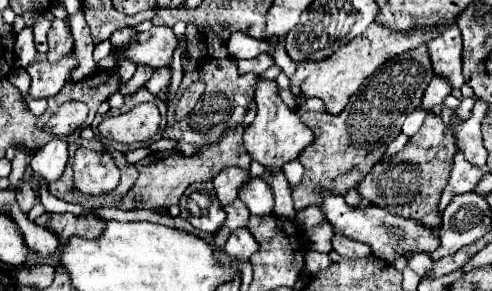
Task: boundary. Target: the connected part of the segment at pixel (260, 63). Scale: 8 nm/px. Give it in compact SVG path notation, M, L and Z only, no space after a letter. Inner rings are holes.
M260 53L258 57L254 59L248 59L248 61L236 61L238 63L238 69L240 73L256 73L256 75L262 75L270 65L274 65L274 57L270 53Z

